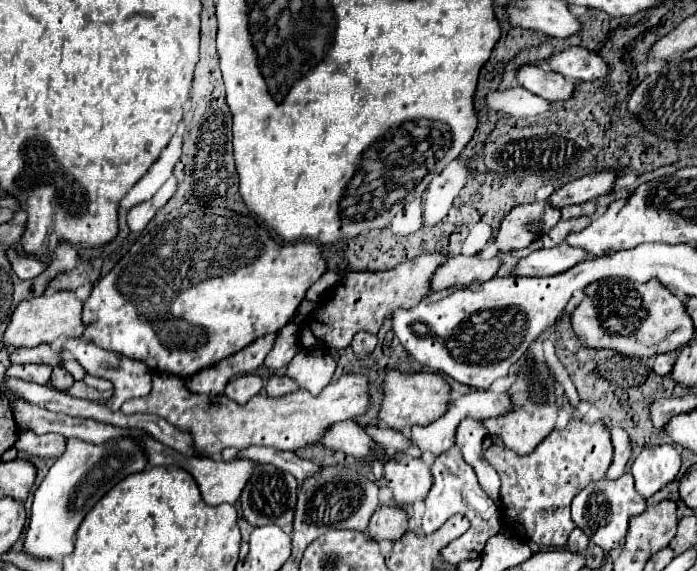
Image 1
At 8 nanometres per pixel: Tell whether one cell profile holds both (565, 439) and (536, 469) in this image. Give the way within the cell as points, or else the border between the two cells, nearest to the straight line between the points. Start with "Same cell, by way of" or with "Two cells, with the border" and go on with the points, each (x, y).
Same cell, by way of (547, 455)

